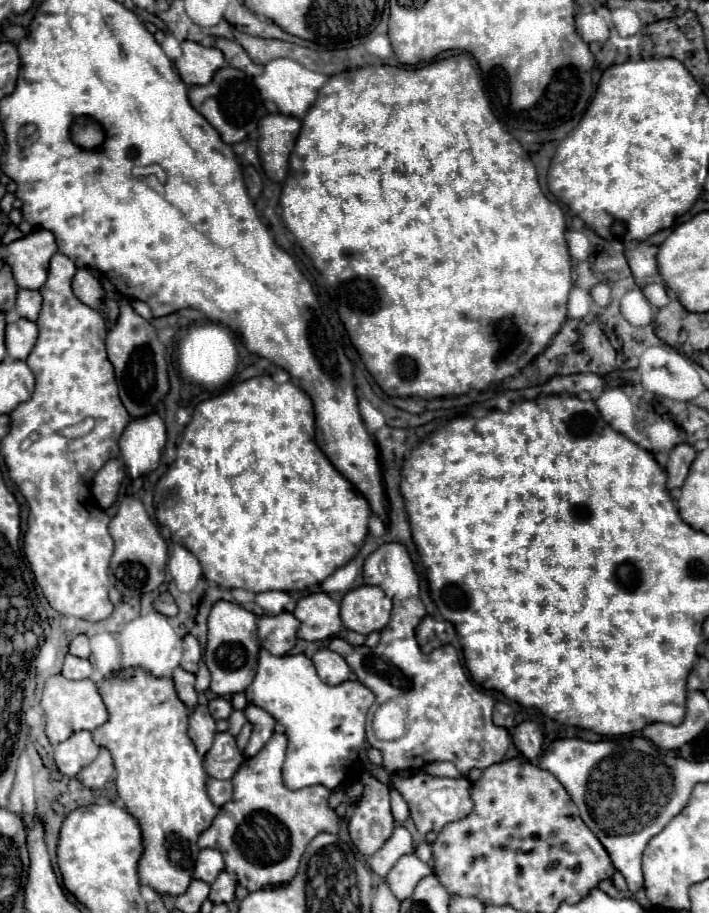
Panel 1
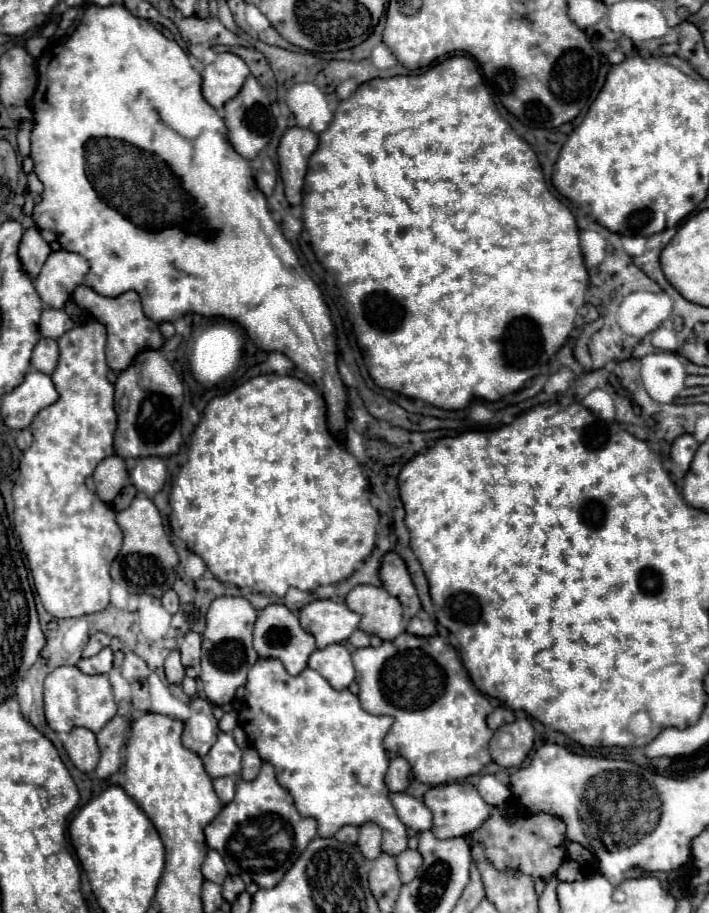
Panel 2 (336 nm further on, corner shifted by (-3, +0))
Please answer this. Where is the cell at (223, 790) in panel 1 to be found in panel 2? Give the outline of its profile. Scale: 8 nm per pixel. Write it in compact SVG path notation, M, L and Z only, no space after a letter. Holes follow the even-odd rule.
M219 777L219 779L213 779L213 789L219 797L219 801L225 805L233 799L235 795L235 777Z

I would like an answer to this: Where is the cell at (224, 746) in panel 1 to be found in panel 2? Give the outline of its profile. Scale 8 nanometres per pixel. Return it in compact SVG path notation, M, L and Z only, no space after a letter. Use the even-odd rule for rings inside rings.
M219 733L217 743L203 757L203 765L209 777L237 775L241 771L241 749L233 741L231 733Z

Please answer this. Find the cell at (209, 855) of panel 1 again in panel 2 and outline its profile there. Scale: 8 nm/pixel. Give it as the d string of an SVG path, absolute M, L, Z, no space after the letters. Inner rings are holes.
M209 849L207 857L205 857L205 863L203 863L203 877L221 885L227 875L229 875L229 873L227 873L227 867L225 867L221 855L219 855L217 851Z

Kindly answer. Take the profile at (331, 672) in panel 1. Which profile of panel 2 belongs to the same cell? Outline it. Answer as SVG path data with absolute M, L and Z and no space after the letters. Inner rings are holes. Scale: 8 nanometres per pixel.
M341 643L327 645L325 649L317 649L315 653L311 653L309 667L319 671L333 689L347 689L355 679L351 653Z

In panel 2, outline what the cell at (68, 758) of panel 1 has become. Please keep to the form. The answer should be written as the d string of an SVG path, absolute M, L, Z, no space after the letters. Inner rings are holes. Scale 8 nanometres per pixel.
M73 729L69 733L69 739L63 743L71 763L83 771L83 773L91 773L95 771L97 763L99 763L99 747L95 741L95 733L91 733L89 729Z

